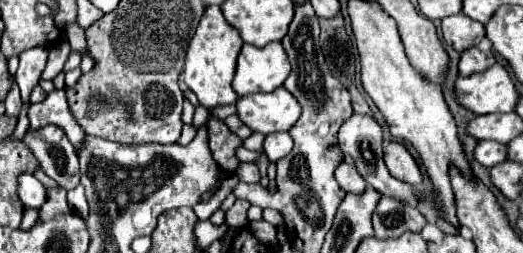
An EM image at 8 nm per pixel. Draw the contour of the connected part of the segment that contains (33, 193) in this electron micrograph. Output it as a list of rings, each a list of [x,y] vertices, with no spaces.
[[[20,173],[18,175],[18,197],[24,203],[24,207],[38,209],[46,201],[44,185],[32,173]]]

